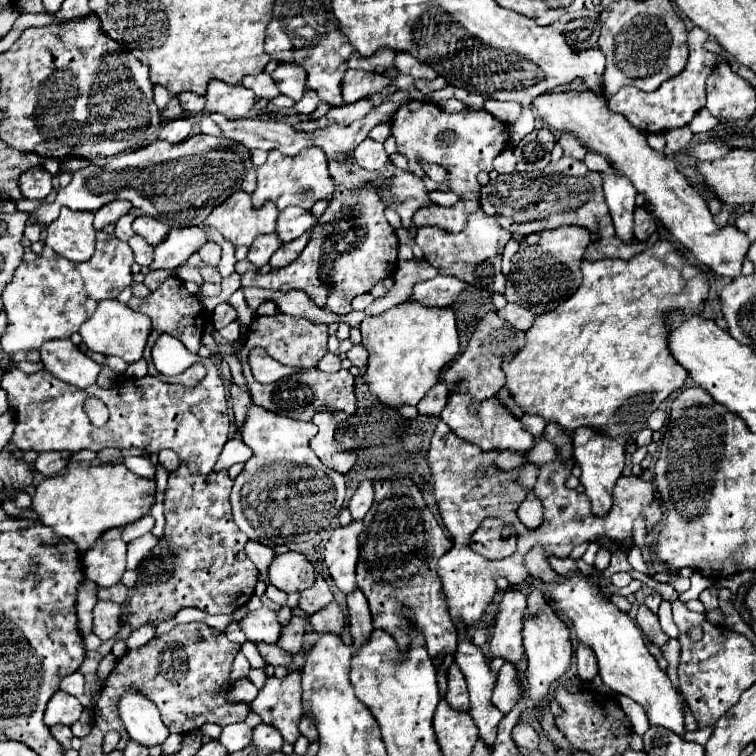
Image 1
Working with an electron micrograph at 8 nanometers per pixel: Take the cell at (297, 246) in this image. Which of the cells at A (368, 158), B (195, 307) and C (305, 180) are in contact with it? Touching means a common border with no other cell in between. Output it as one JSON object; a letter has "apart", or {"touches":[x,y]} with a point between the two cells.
{"A":"apart","B":"apart","C":"apart"}

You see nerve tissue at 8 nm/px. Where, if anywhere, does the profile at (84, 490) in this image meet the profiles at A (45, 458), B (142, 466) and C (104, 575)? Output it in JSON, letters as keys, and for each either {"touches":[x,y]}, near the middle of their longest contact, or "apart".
{"A":{"touches":[57,474]},"B":{"touches":[135,473]},"C":{"touches":[93,544]}}

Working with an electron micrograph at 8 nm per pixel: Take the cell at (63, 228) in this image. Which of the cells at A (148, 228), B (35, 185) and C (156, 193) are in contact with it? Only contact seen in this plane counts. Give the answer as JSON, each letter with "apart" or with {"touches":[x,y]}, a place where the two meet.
{"A":"apart","B":"apart","C":{"touches":[70,209]}}

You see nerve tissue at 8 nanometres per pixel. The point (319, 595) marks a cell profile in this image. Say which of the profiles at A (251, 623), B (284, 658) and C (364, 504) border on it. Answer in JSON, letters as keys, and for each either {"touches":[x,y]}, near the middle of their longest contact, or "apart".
{"A":"apart","B":"apart","C":"apart"}

